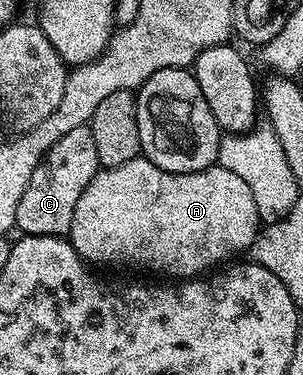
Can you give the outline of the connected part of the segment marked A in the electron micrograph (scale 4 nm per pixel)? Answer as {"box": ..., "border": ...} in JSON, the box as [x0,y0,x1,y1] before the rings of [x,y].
{"box":[68,154,259,278],"border":[[[139,154],[132,162],[124,162],[124,166],[102,168],[88,182],[80,202],[76,202],[68,239],[76,254],[91,266],[131,264],[134,268],[159,272],[162,278],[198,278],[238,258],[233,256],[241,252],[243,255],[259,231],[252,190],[232,170],[215,166],[199,172],[169,172]]]}

